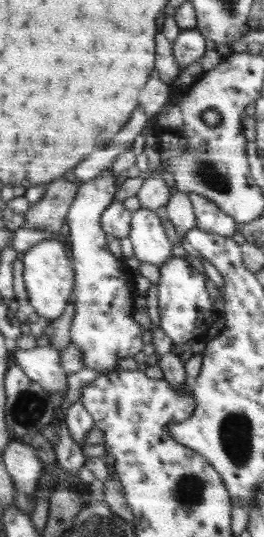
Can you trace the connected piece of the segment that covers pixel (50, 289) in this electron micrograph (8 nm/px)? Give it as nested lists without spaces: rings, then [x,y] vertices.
[[[43,240],[22,253],[20,258],[25,266],[23,280],[29,304],[41,317],[50,320],[59,318],[63,314],[65,306],[69,304],[71,294],[73,294],[71,292],[73,290],[73,268],[71,268],[71,262],[67,258],[63,244],[57,240]]]

